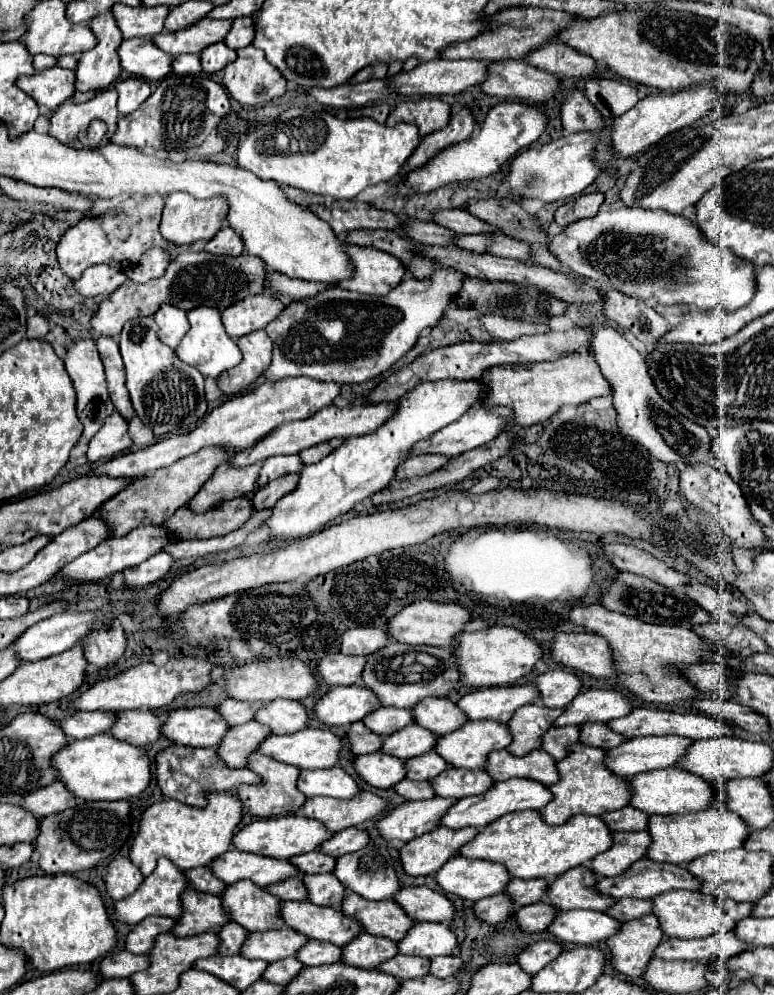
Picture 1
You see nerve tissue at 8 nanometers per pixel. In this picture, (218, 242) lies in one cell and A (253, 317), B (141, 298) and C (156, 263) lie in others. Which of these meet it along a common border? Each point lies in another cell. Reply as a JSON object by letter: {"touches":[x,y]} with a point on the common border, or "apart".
{"A":"apart","B":{"touches":[221,255]},"C":"apart"}

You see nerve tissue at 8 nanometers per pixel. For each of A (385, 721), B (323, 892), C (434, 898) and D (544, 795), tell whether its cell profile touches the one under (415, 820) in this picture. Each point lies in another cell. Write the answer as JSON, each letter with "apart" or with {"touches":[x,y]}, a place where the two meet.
{"A":"apart","B":"apart","C":"apart","D":{"touches":[446,811]}}

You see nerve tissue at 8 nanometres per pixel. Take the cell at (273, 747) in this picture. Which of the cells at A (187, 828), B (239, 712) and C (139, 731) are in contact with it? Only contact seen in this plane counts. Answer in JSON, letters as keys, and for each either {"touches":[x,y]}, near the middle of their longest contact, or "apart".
{"A":"apart","B":"apart","C":"apart"}

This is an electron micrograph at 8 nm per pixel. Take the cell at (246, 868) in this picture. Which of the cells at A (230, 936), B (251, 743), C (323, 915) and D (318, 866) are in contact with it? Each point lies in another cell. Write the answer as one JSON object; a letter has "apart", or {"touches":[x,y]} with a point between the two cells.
{"A":"apart","B":"apart","C":"apart","D":{"touches":[296,866]}}

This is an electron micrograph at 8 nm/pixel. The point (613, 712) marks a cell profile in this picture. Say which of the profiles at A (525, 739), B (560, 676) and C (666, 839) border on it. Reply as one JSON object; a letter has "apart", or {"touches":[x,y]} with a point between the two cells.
{"A":{"touches":[558,717]},"B":{"touches":[574,699]},"C":"apart"}

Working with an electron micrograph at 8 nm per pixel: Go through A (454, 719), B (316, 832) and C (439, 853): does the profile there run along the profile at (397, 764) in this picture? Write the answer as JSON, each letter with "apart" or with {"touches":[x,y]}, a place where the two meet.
{"A":"apart","B":"apart","C":"apart"}

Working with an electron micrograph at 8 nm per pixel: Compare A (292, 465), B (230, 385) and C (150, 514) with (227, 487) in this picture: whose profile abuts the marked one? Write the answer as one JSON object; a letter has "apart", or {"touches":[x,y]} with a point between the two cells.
{"A":{"touches":[258,475]},"B":"apart","C":{"touches":[205,481]}}

